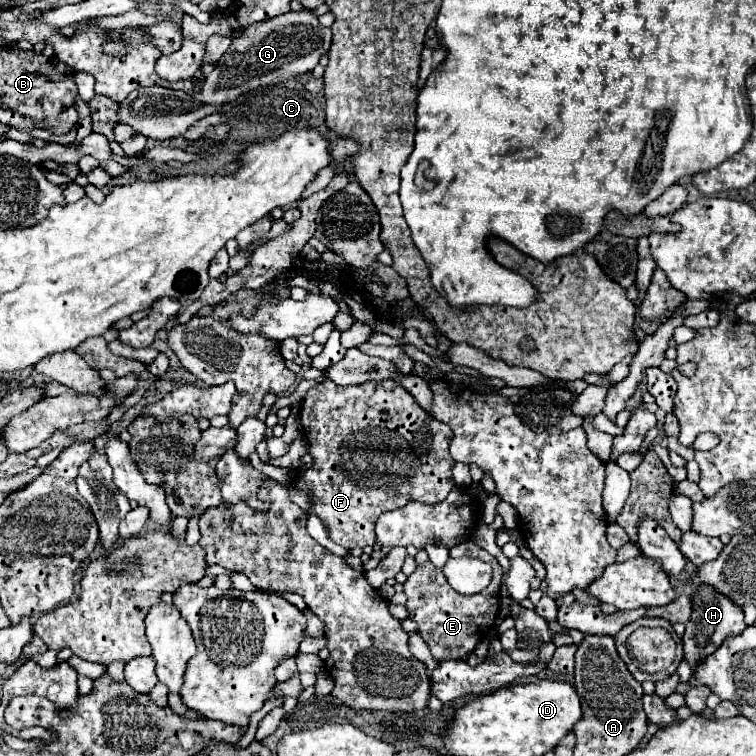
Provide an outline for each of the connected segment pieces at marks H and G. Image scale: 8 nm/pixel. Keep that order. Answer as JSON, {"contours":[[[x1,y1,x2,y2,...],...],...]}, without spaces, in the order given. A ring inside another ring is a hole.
{"contours":[[[710,585,696,587,696,591,692,593,692,615,690,615,690,621,686,623,686,633,682,637,686,661,694,669,694,665,698,665,698,661,708,657,710,653,714,653,718,649,718,645,722,645,726,635,730,635,730,633,738,635,744,629,746,629,744,611,740,605,736,605,732,599,728,599,726,595,722,595,720,591,716,591]],[[308,9,300,13,290,11,270,21,254,23,232,41,228,51,218,61,220,71,212,71,204,79,204,85,200,85,198,93,190,95,152,85,130,93,126,101,120,105,118,117,122,117,122,123,134,127,148,139,166,141,182,137,186,129,192,127,196,121,222,111,224,105,232,103,240,95,246,95,248,91,254,91,258,87,278,85,282,81,310,73,318,65,320,57,328,53,330,45,332,31,328,27,322,27,318,23,318,17]]]}

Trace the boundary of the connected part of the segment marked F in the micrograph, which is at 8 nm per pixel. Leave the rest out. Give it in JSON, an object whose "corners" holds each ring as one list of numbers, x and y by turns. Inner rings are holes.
{"corners":[[330,379,317,383,300,405,300,423,310,443,314,465,308,471,296,471,294,487,310,497,312,505,306,513,318,515,328,525,330,539,348,551,376,543,374,525,384,511,400,509,408,501,426,505,440,503,456,485,452,479,454,459,448,451,450,427,434,421,434,417,430,417,394,379,348,386,336,385]]}

